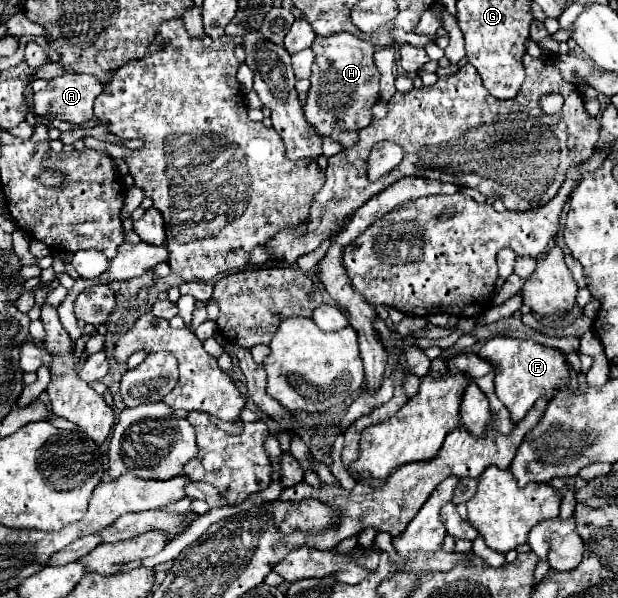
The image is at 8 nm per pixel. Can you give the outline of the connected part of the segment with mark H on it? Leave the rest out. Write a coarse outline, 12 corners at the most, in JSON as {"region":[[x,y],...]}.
{"region":[[350,32],[316,36],[304,116],[352,146],[380,72]]}

